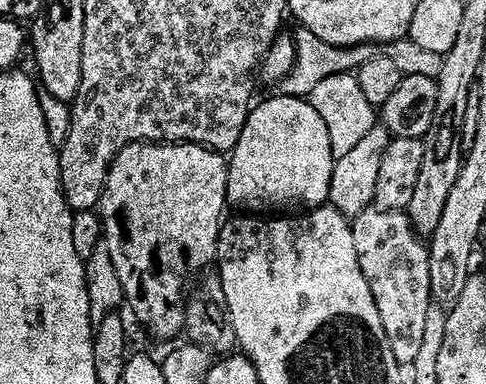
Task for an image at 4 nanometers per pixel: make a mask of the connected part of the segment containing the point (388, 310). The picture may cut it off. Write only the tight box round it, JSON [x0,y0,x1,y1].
[351,205,433,367]

